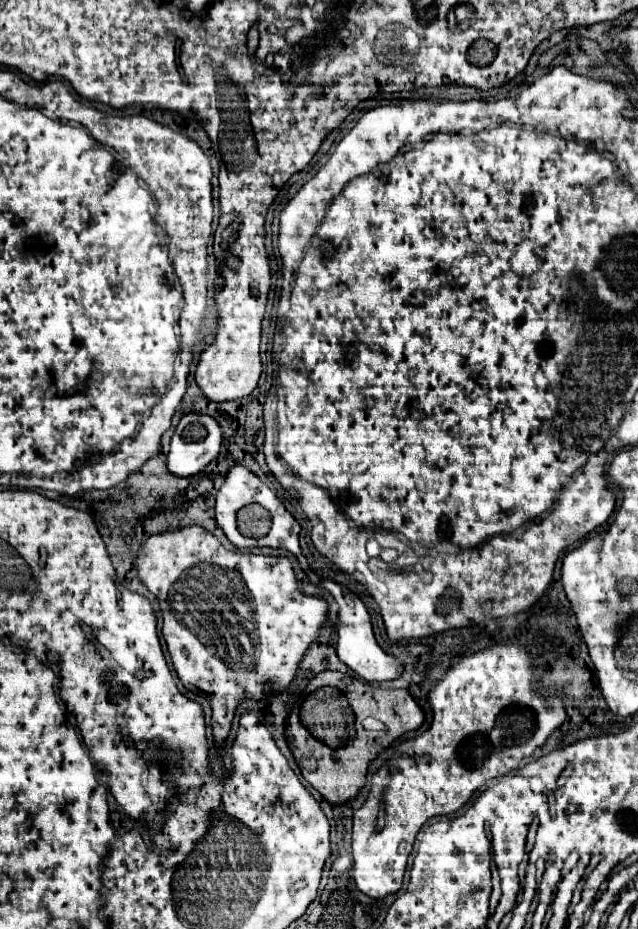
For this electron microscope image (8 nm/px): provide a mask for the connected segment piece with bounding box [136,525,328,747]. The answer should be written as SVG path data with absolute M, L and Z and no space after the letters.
M188 525L148 537L138 549L136 569L140 583L144 583L160 603L162 635L170 655L178 655L172 657L172 663L176 673L180 673L182 685L187 690L205 694L210 701L212 733L218 747L224 745L234 711L244 699L264 701L266 697L288 689L304 653L318 639L320 629L328 619L328 603L322 597L306 595L300 589L288 557L228 551L200 525Z

